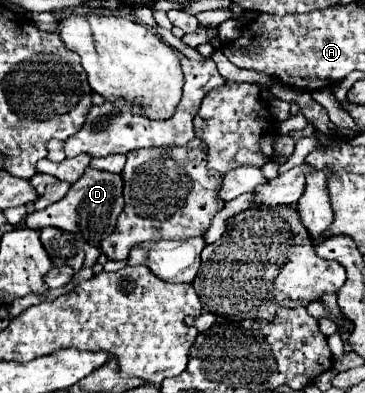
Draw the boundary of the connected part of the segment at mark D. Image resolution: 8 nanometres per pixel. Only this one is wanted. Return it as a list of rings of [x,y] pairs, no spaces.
[[[88,168],[86,174],[82,174],[82,178],[70,186],[68,194],[62,200],[54,202],[52,206],[48,206],[44,210],[28,214],[24,222],[32,230],[42,230],[46,226],[54,226],[54,228],[60,228],[66,232],[74,232],[80,238],[88,240],[92,246],[100,246],[100,242],[114,232],[116,220],[124,208],[122,192],[124,192],[124,180],[120,174]]]

